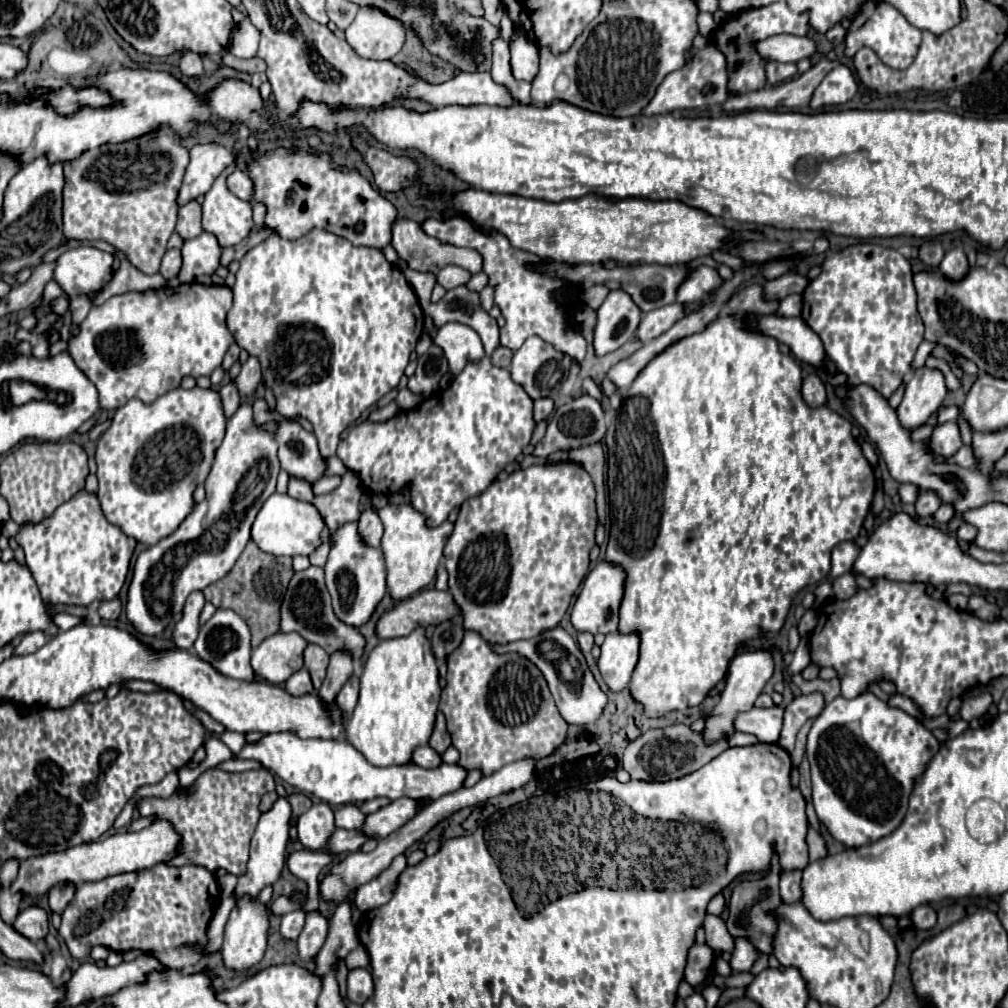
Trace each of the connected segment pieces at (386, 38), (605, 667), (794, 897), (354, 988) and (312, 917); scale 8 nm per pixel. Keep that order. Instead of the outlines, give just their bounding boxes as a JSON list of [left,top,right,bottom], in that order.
[[345,7,405,59],[597,631,639,693],[781,877,801,903],[347,967,373,1005],[297,913,327,961]]

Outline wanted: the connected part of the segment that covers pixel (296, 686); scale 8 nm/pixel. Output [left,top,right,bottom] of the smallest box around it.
[285,669,315,697]

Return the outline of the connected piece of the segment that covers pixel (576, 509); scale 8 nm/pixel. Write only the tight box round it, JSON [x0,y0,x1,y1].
[445,463,597,643]

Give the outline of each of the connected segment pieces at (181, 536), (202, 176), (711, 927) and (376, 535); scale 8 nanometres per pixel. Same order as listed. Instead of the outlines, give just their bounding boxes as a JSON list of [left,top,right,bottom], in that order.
[[125,401,279,637],[177,143,235,207],[703,914,735,953],[357,511,383,547]]

